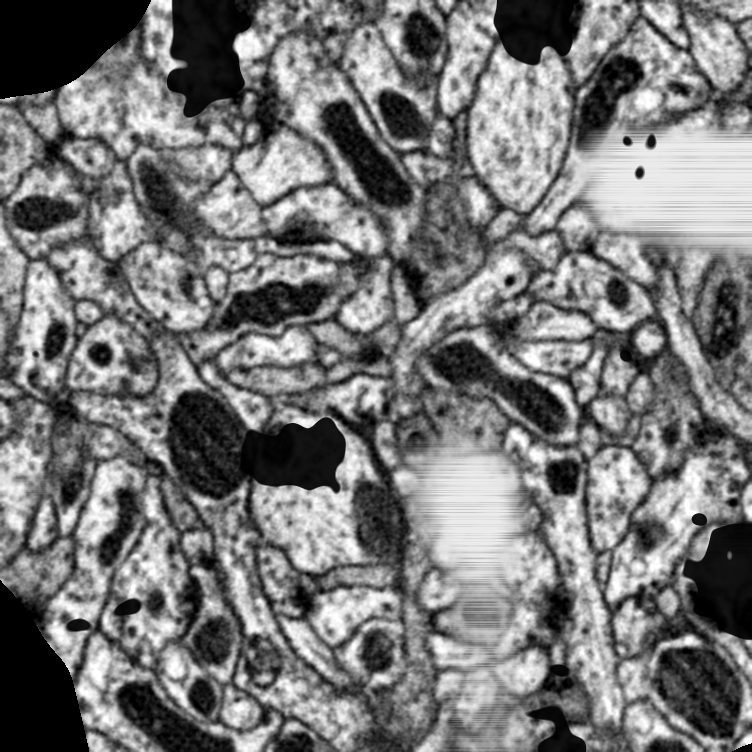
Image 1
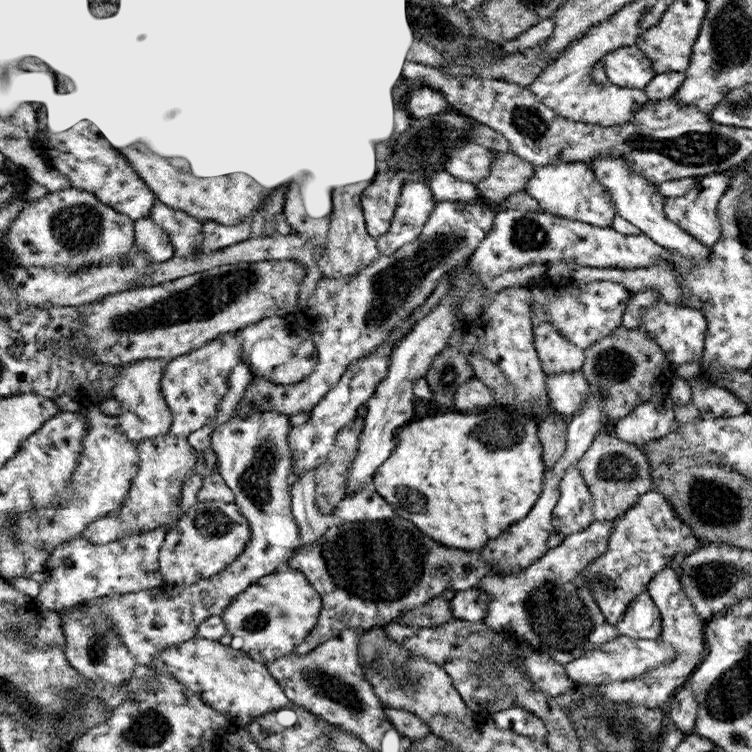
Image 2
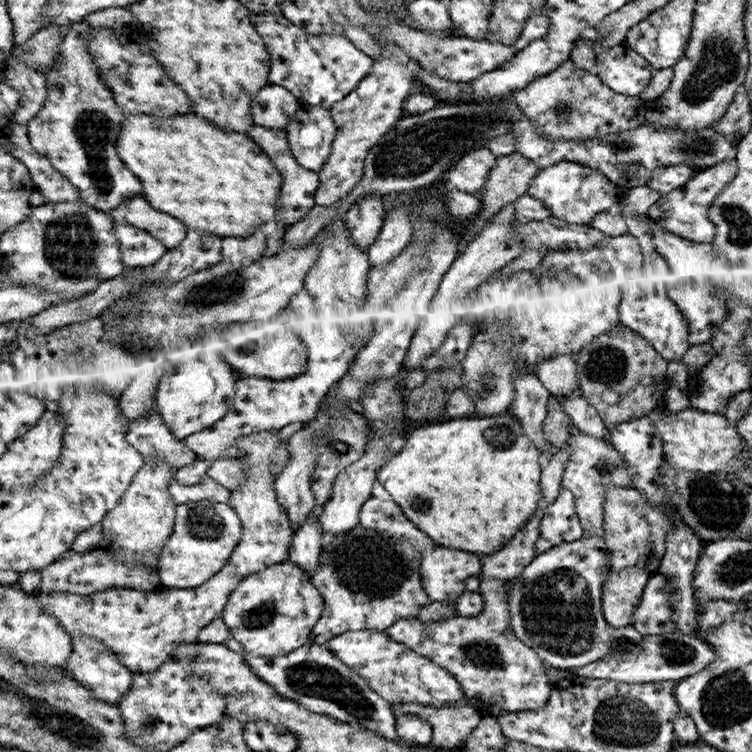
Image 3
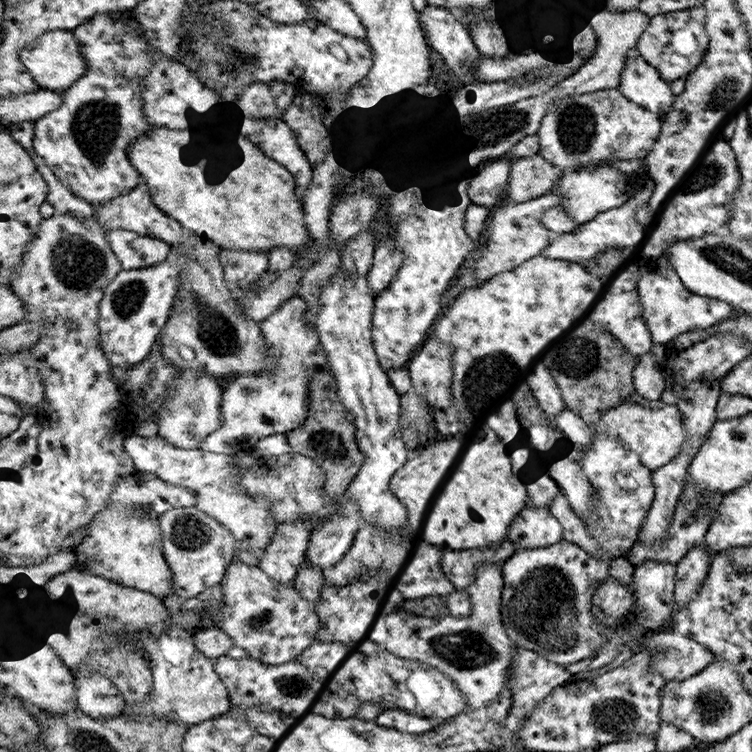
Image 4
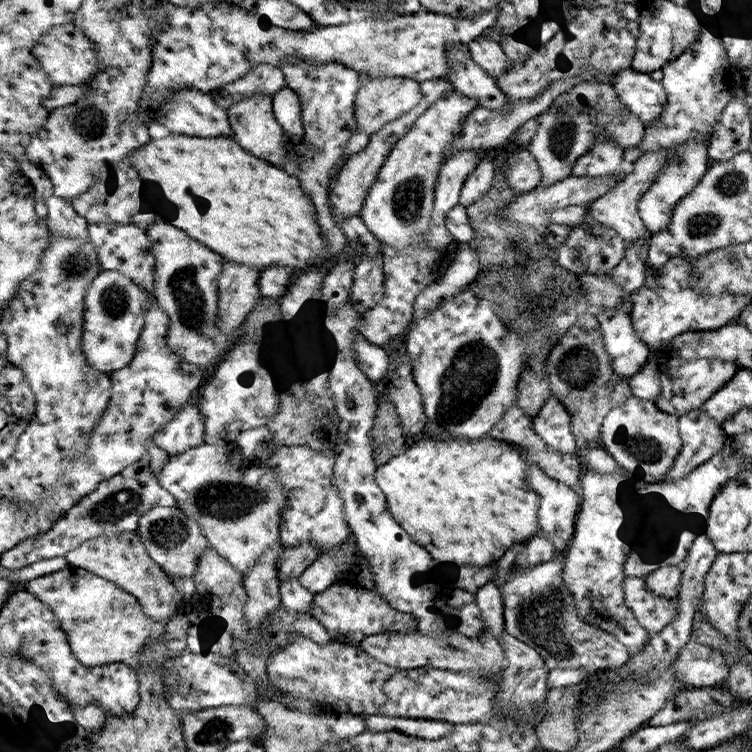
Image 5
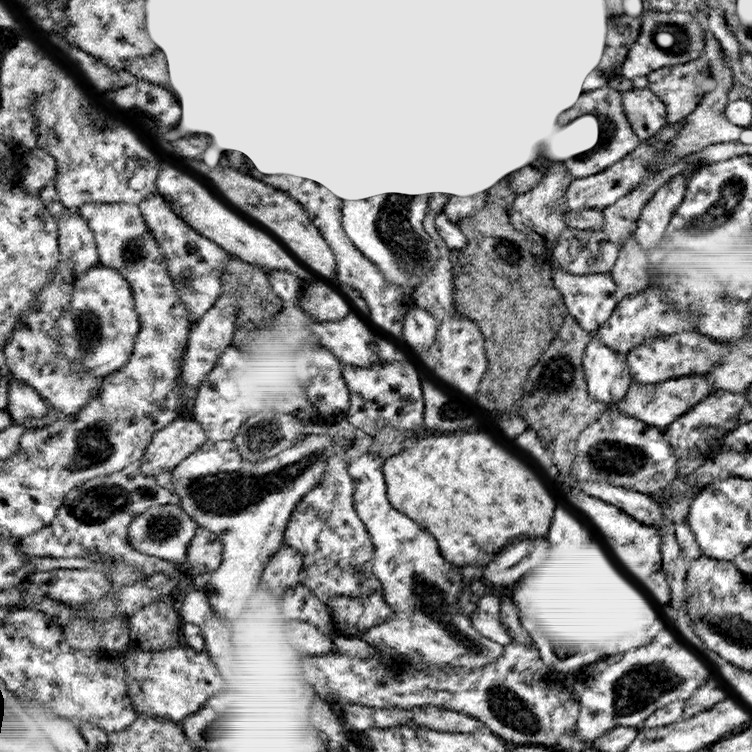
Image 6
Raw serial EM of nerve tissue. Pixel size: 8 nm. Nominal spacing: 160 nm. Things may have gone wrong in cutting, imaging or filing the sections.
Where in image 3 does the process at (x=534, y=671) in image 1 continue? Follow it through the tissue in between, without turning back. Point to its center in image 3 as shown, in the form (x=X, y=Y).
(x=618, y=265)

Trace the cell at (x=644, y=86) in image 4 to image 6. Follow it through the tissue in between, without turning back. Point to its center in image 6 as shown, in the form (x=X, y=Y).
(x=647, y=112)

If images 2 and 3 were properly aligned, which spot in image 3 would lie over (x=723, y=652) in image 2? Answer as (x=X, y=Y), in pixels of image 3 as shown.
(x=728, y=651)

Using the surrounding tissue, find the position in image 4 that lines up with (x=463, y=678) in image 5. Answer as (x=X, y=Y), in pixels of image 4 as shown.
(x=458, y=674)

